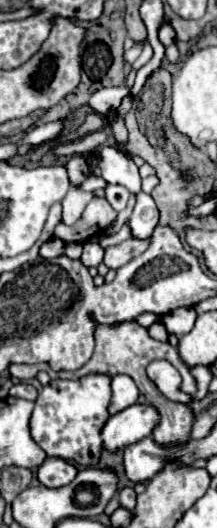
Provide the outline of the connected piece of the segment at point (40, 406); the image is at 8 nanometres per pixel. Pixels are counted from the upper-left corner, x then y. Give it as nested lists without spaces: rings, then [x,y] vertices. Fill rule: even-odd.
[[[84,376],[76,382],[72,380],[50,380],[50,384],[44,386],[44,390],[38,394],[34,412],[32,412],[32,438],[38,442],[38,446],[50,456],[50,458],[64,458],[72,460],[80,466],[96,466],[100,460],[102,452],[102,428],[106,420],[110,418],[108,414],[108,404],[110,404],[110,378],[108,376]]]

